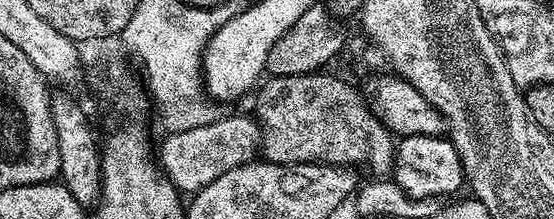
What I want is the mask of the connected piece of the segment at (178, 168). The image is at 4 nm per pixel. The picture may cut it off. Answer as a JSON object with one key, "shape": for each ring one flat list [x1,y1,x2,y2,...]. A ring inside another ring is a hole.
{"shape":[[222,114,217,119,207,122,206,125,196,126,195,129,183,132,172,132,165,138,167,140,159,148,157,145,156,148,157,163,166,173,166,177,177,186,179,193,193,194,199,192,204,186,208,186,216,178,220,178,220,174,224,174,241,164,251,163,259,155,262,146,262,128,253,115,224,116]]}

